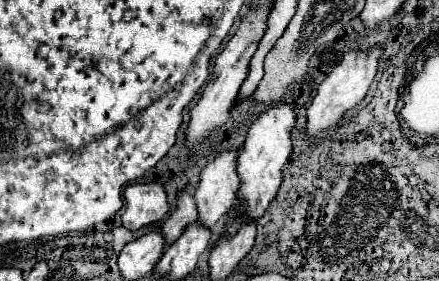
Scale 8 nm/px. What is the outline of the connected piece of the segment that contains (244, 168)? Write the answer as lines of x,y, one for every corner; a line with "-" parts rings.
294,99
280,101
272,107
268,107
260,117
252,123
244,147
238,155
238,175
240,175
240,189
236,193
236,205
230,209
228,219
224,221
220,235
234,235
236,229
248,221
248,219
260,219
262,213
266,211
268,203
276,197
278,187
282,183
282,169
290,159
292,153
292,129
296,125
296,105

